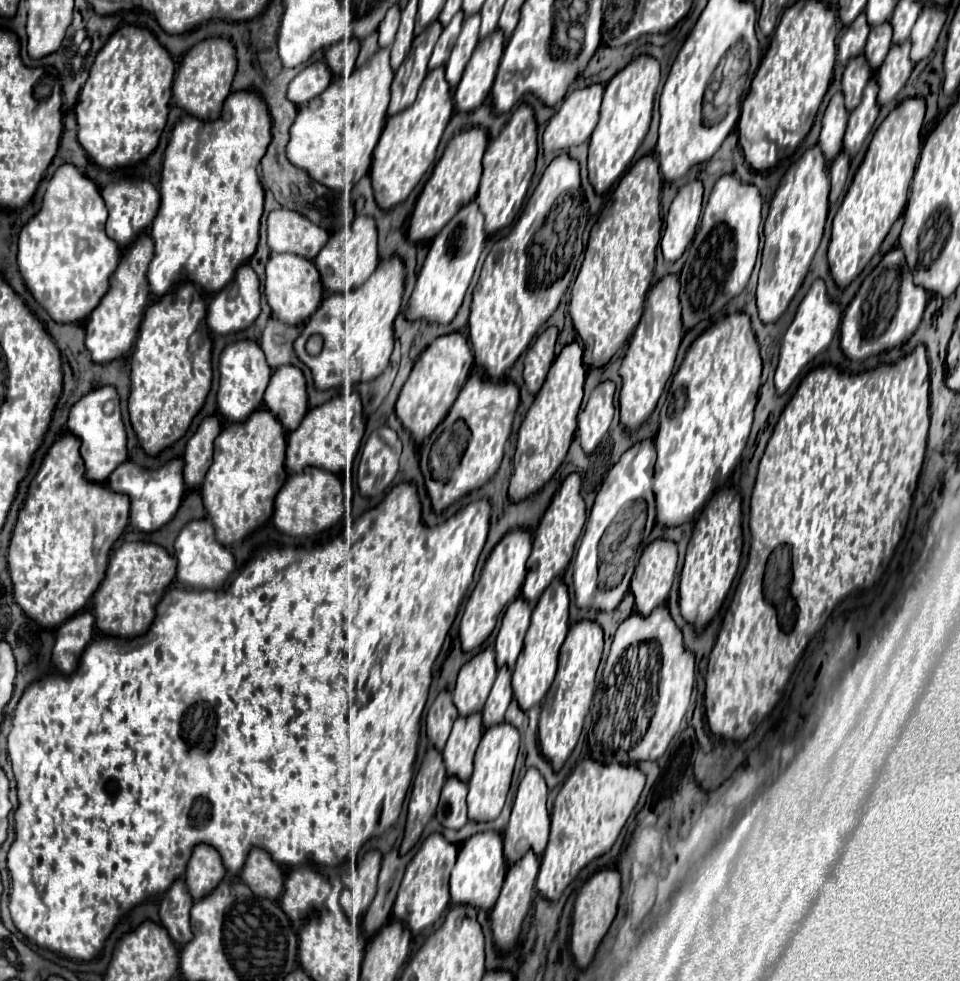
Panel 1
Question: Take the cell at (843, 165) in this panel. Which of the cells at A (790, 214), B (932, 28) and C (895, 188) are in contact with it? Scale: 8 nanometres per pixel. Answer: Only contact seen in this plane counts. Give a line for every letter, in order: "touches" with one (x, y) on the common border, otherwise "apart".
A: touches (829, 181)
B: apart
C: touches (845, 191)

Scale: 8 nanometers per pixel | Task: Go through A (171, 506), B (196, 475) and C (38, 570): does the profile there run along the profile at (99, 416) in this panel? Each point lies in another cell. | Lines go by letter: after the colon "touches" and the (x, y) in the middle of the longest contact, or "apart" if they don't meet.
A: touches (114, 469)
B: apart
C: touches (82, 460)

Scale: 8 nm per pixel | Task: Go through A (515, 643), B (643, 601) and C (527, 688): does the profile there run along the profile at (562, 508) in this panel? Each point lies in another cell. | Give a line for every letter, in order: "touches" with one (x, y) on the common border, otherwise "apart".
A: touches (526, 601)
B: apart
C: touches (545, 589)

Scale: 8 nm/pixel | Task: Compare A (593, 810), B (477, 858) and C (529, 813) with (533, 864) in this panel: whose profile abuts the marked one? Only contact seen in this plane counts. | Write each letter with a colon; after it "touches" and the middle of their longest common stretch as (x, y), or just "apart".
A: touches (537, 876)
B: touches (501, 888)
C: touches (524, 855)

